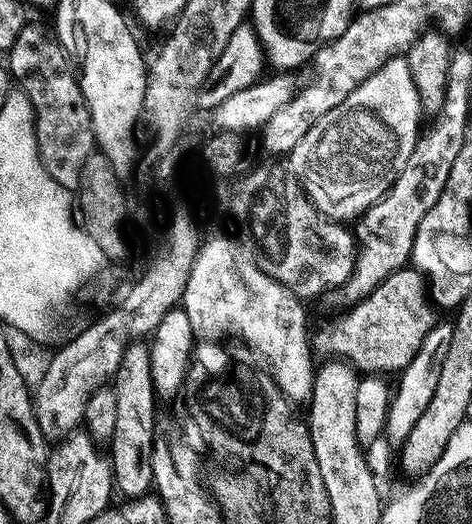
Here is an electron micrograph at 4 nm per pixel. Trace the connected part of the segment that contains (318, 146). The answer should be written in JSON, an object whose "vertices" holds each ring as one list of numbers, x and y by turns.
{"vertices":[[404,55,392,57,374,75,370,75,370,79,350,91,350,95,346,95,346,100,338,103,334,111,326,111,326,115,322,115,322,119,318,119,318,123,314,123,314,127,298,139,292,152,287,154,287,168,321,218,341,223,355,222,387,193,394,179,398,179,402,167,406,167,406,159,410,159,410,151,414,151,416,139,422,133,420,117,422,110,418,89,414,87,414,79,410,75,408,58]]}

